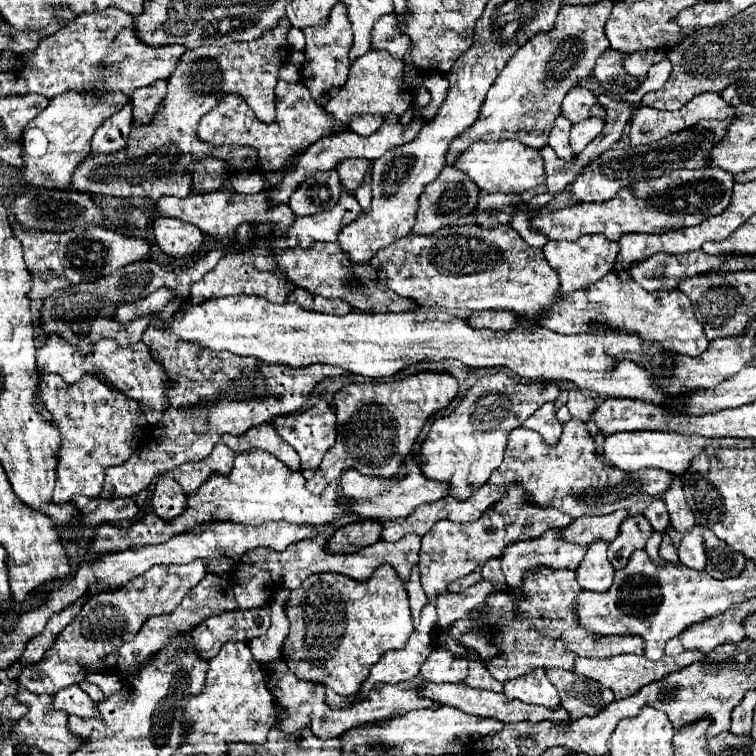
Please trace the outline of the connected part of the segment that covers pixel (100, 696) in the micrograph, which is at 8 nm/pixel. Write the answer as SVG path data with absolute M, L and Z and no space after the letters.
M82 681L80 687L82 687L82 691L84 691L92 701L96 701L96 703L106 701L106 695L104 695L96 685L92 685L92 683L88 683L88 681Z

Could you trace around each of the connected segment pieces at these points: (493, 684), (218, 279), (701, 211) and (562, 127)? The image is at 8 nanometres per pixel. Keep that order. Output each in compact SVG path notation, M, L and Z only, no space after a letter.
M470 661L466 685L484 687L484 689L502 689L502 685L496 679L492 679L492 675L486 671L486 667L482 667L480 661Z
M238 255L224 257L218 261L218 265L206 273L198 283L190 287L190 297L194 303L200 303L202 299L210 297L224 297L224 295L260 295L272 303L284 303L286 297L294 291L294 283L290 283L282 273L270 273L270 271L256 271L252 265L244 265Z
M678 169L678 171L666 173L656 179L646 179L646 181L638 181L628 187L622 187L622 191L618 191L618 195L614 199L604 201L604 203L580 203L580 205L572 205L572 207L566 207L560 211L548 211L548 213L536 215L530 219L530 229L546 235L548 239L566 239L566 241L574 241L586 233L590 233L590 235L602 233L610 241L620 239L620 235L624 235L624 233L666 233L670 229L700 225L704 219L722 213L730 203L732 185L734 185L734 179L728 171Z
M558 117L554 121L554 127L550 129L550 135L548 135L548 145L556 151L556 155L564 161L570 161L572 159L572 147L568 143L568 133L570 133L570 127L572 123L566 121L564 117Z

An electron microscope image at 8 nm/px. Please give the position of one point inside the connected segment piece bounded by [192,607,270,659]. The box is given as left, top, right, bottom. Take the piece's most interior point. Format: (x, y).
(211, 634)

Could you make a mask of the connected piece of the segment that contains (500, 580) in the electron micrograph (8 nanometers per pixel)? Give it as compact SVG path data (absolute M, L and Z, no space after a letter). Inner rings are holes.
M490 559L486 562L482 572L483 579L488 579L494 583L494 590L504 590L506 586L505 578L501 569L501 565L497 559ZM486 572L486 576L484 575Z

